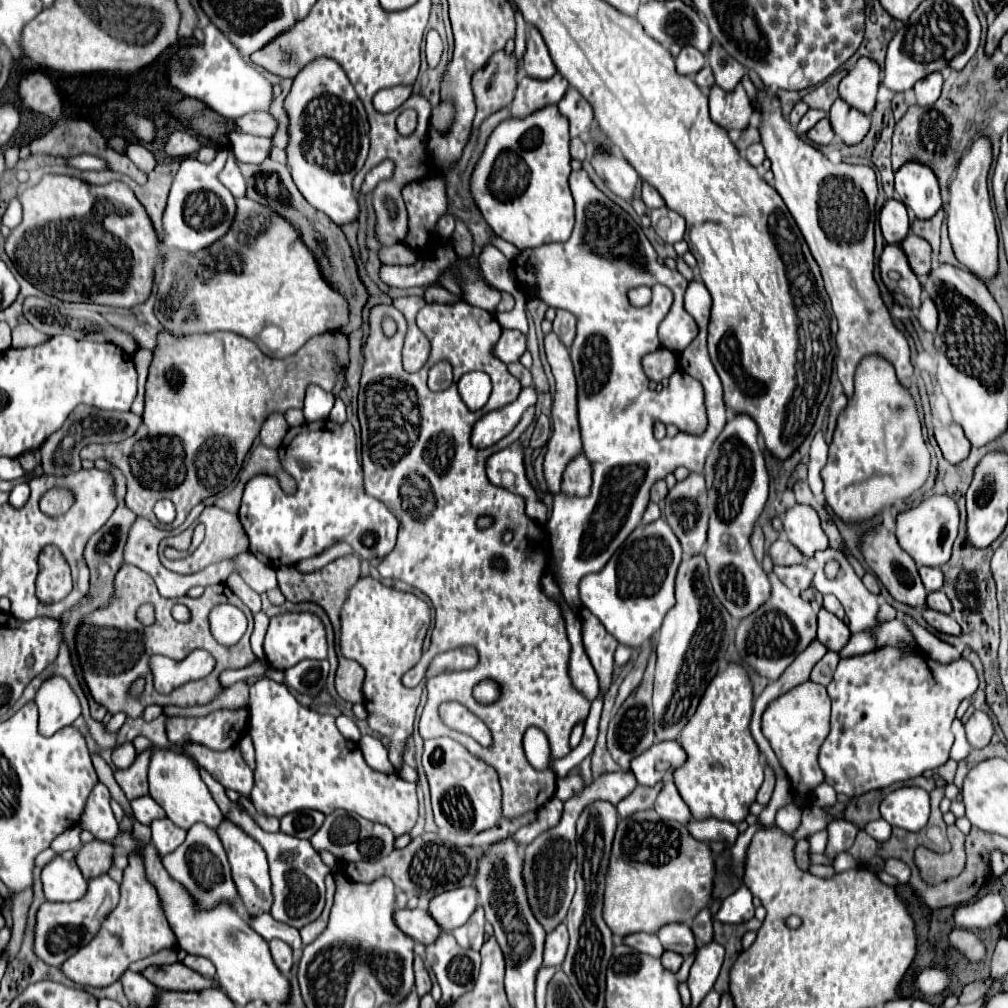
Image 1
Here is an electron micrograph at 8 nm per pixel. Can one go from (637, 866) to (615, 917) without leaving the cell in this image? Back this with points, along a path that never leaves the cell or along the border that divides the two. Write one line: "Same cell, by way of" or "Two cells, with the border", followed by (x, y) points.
Same cell, by way of (645, 880)

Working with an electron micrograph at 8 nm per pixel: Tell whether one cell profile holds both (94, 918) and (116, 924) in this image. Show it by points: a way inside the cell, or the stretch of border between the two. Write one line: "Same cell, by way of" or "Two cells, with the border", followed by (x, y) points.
Two cells, with the border (77, 954), (82, 946), (89, 945), (97, 937), (98, 932), (105, 925), (109, 915), (113, 913), (114, 908), (120, 903), (121, 885)

